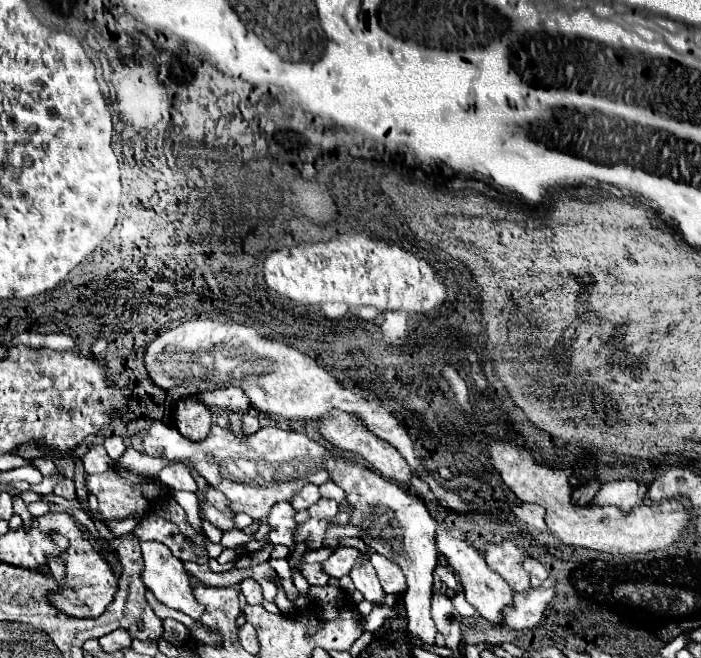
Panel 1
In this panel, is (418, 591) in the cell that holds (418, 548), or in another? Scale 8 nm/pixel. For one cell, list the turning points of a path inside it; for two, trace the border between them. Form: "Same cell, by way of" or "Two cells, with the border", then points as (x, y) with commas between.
Same cell, by way of (422, 570)

